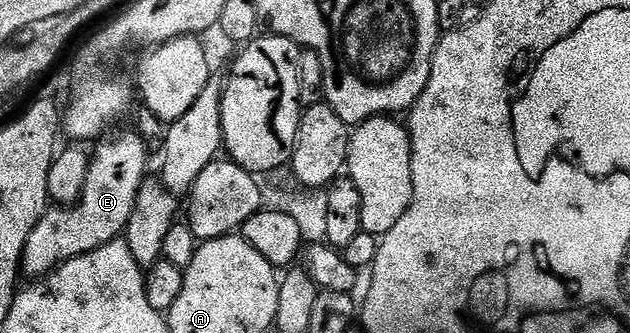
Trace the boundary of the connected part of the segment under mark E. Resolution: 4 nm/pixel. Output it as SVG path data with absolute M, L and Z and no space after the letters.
M112 131L102 134L96 144L98 147L91 151L87 181L83 185L80 198L76 200L75 205L50 206L41 212L40 219L31 229L25 242L25 248L21 250L21 271L24 274L33 275L29 277L43 277L58 264L66 263L68 259L74 259L77 255L86 255L87 252L110 243L112 239L124 236L133 212L133 201L137 198L137 188L146 174L146 172L144 173L145 143L133 131Z

